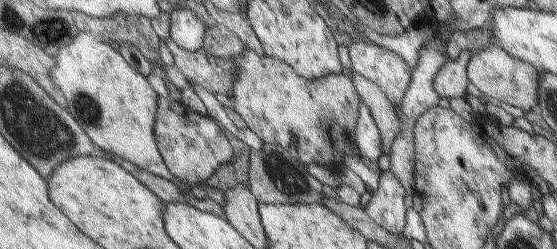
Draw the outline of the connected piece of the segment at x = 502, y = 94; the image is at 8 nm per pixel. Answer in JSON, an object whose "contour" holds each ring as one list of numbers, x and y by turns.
{"contour":[[492,40,484,49,472,53,470,64,468,63,466,68,469,84,473,84,481,95,487,96,486,98,491,102,496,100,496,102,520,108,522,111,528,111,538,101,536,67,514,59,499,47,495,40]]}

